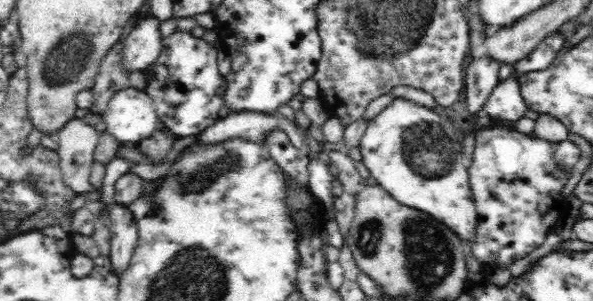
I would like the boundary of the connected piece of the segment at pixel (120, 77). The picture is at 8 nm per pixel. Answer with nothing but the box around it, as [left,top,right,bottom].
[88,42,129,113]

